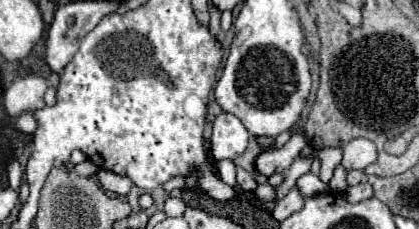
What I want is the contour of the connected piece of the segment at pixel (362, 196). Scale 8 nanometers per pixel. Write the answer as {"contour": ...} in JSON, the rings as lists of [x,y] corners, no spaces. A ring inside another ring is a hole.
{"contour":[[[359,183],[355,187],[347,187],[345,195],[347,195],[347,201],[359,203],[359,201],[365,201],[373,195],[373,187],[371,187],[371,183]]]}

